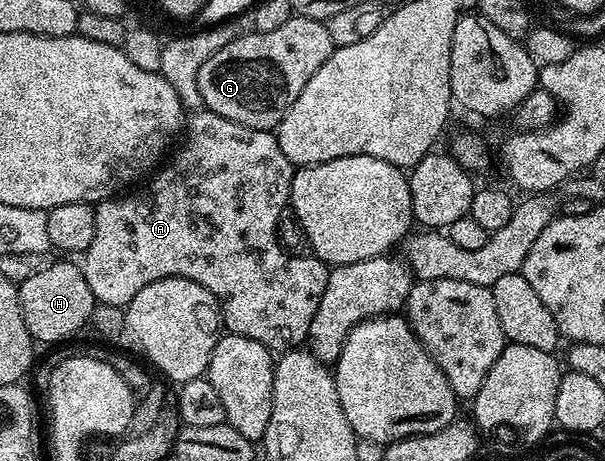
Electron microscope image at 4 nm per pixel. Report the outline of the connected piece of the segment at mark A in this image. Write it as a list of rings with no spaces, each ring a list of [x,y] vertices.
[[[205,107],[191,112],[185,118],[184,136],[181,141],[177,146],[177,149],[179,148],[178,165],[170,165],[167,169],[159,168],[141,186],[143,189],[139,193],[130,191],[125,195],[115,195],[97,202],[94,210],[96,236],[92,239],[92,243],[87,247],[80,261],[82,274],[84,279],[88,279],[88,287],[92,287],[95,302],[99,305],[125,307],[132,299],[136,299],[136,291],[148,287],[148,283],[156,283],[160,279],[168,279],[169,277],[183,277],[184,279],[192,279],[192,283],[200,283],[200,287],[207,289],[218,300],[218,310],[222,312],[222,324],[226,333],[247,337],[271,351],[289,351],[301,346],[309,338],[312,318],[316,316],[316,307],[320,307],[320,295],[324,295],[324,287],[328,287],[330,269],[326,262],[319,261],[313,255],[295,257],[293,253],[286,252],[282,248],[282,244],[278,242],[278,220],[290,204],[290,188],[296,167],[288,159],[288,155],[284,155],[284,151],[280,151],[280,143],[273,132],[244,127],[240,123],[232,123],[232,119],[224,119]]]

